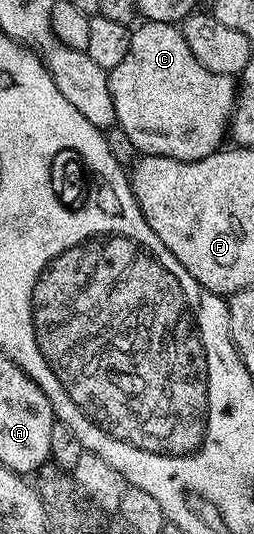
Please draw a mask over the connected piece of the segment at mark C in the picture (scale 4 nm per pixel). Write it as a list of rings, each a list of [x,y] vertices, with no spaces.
[[[148,21],[142,25],[131,30],[125,60],[107,76],[115,125],[133,140],[140,155],[156,154],[196,162],[215,153],[229,134],[236,79],[229,74],[214,74],[201,65],[189,52],[178,25]]]

